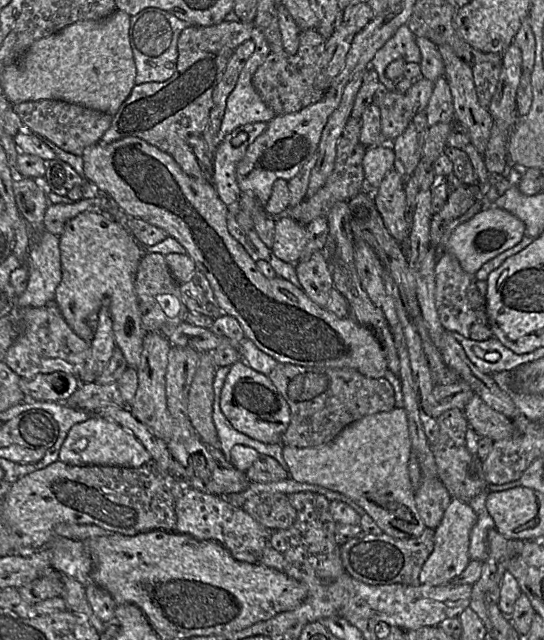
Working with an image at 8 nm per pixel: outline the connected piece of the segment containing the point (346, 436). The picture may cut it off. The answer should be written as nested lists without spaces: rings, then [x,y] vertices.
[[[396,407],[391,411],[364,416],[346,426],[335,438],[325,444],[305,448],[284,446],[282,452],[288,477],[347,496],[374,520],[383,534],[397,539],[419,537],[427,528],[416,507],[408,473],[411,454],[412,441],[407,414],[405,409]]]

